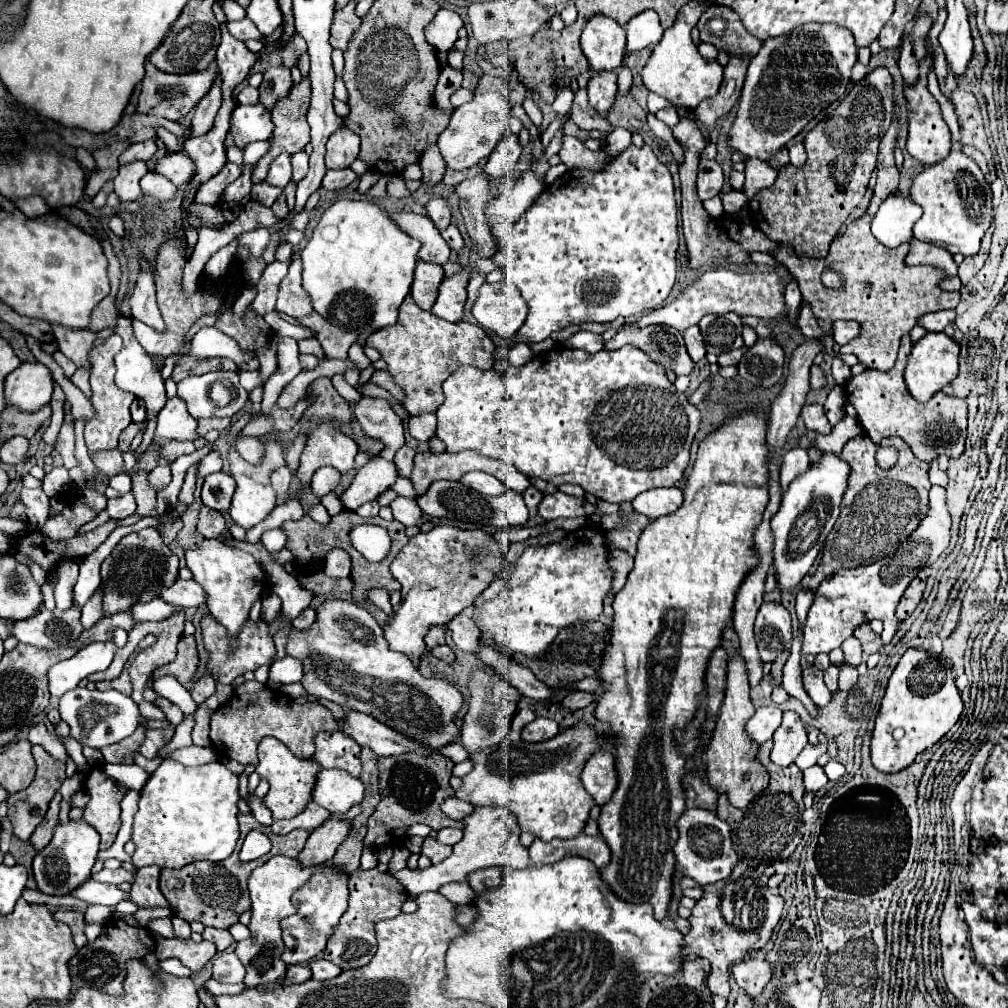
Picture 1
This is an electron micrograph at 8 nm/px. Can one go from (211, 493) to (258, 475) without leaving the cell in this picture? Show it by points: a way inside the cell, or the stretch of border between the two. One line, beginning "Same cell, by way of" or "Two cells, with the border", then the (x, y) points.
Two cells, with the border (227, 511), (230, 509), (232, 498), (234, 497), (234, 492), (236, 489), (235, 480), (231, 473)

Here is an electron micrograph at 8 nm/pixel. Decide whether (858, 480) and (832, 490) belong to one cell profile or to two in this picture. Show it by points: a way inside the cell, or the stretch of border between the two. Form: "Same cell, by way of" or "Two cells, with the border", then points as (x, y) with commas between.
Two cells, with the border (819, 556), (828, 534), (832, 531), (838, 516), (841, 514), (841, 501), (847, 488), (850, 473), (848, 463), (844, 462), (838, 455)

